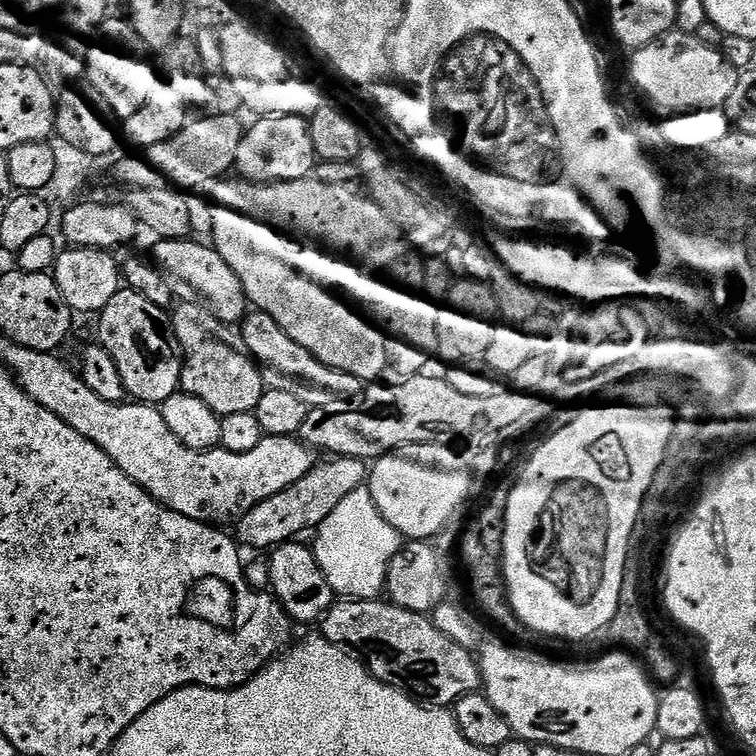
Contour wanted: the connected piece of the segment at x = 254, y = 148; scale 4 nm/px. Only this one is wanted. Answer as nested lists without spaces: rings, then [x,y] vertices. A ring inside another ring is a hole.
[[[260,116],[238,146],[235,171],[254,184],[285,184],[307,180],[318,167],[308,120],[302,116]]]

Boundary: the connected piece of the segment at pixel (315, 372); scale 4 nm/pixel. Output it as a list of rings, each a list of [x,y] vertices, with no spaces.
[[[259,310],[249,311],[238,331],[244,339],[243,351],[259,364],[260,371],[264,373],[265,389],[286,390],[286,394],[302,398],[309,409],[329,408],[355,401],[366,387],[365,381],[318,362],[318,358],[314,358],[310,350],[298,346],[298,342],[294,342],[294,338],[290,338],[290,334],[286,334],[286,330],[282,330],[282,326],[270,318],[270,314]]]

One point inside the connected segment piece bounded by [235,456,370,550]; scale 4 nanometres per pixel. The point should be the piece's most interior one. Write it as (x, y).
(301, 508)

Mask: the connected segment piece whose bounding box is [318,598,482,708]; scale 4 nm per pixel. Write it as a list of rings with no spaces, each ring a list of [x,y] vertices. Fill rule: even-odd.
[[[340,598],[319,621],[319,628],[323,639],[343,648],[355,660],[363,660],[374,678],[405,692],[421,704],[448,708],[464,696],[481,691],[477,657],[469,649],[458,646],[458,642],[450,642],[450,638],[446,638],[446,634],[442,634],[425,613],[411,612],[380,598]]]

